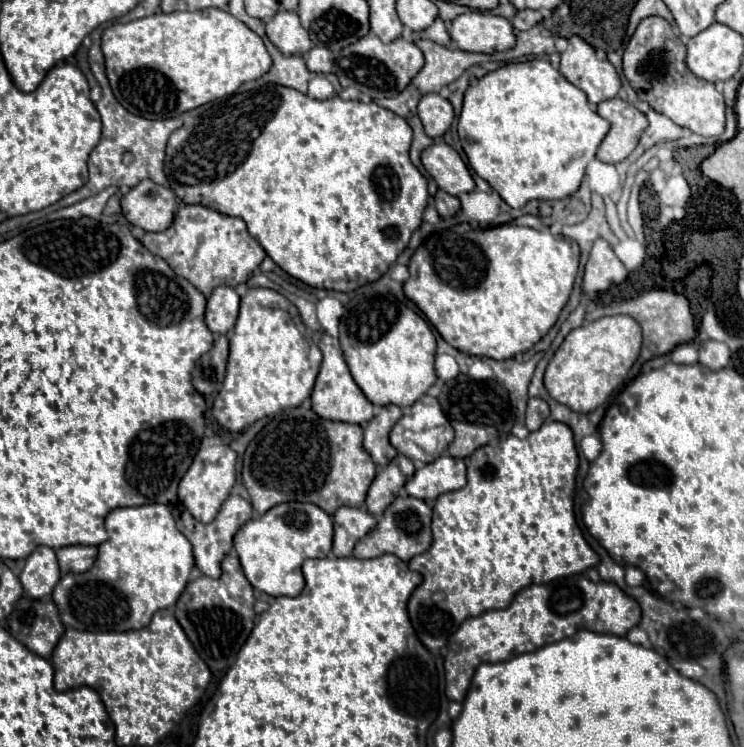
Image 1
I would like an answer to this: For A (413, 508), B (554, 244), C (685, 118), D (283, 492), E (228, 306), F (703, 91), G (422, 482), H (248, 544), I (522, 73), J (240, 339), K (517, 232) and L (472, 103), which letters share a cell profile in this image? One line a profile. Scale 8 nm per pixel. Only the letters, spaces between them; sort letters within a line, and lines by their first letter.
A
B K
C F
D
E
G
H
I L
J

